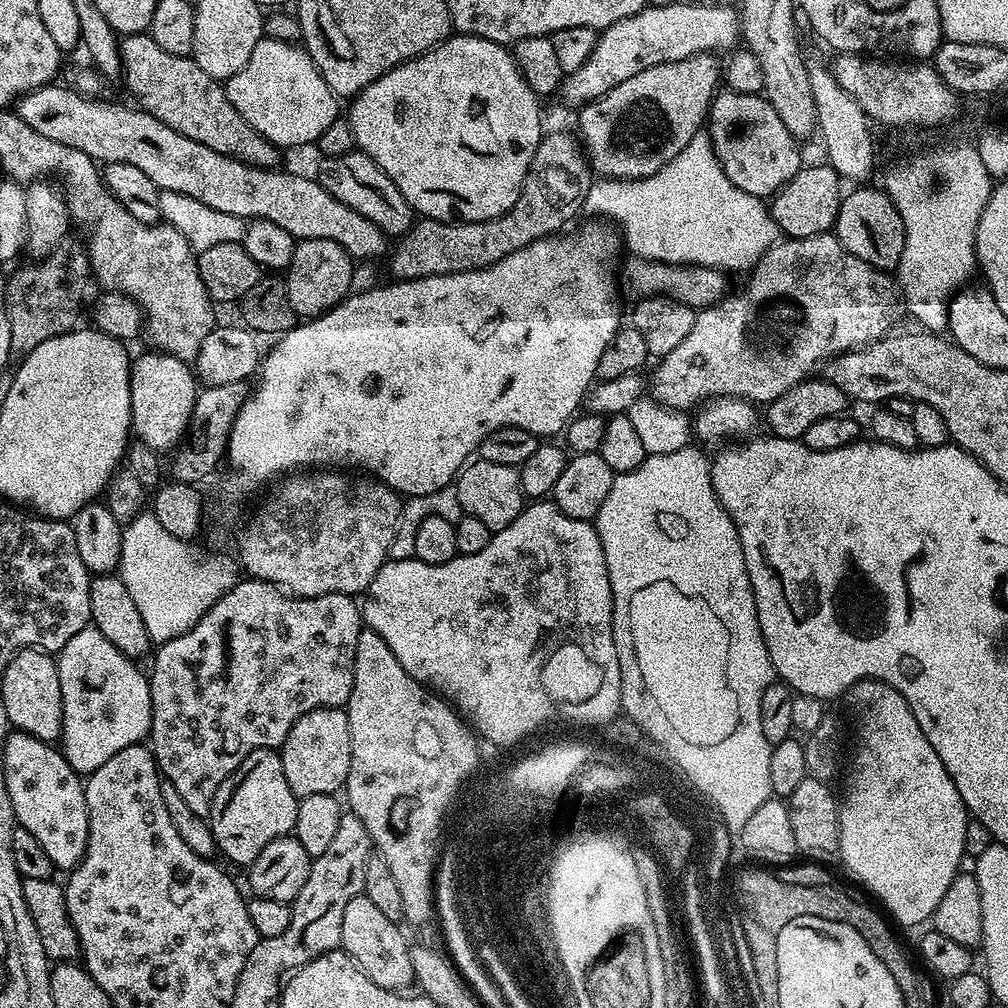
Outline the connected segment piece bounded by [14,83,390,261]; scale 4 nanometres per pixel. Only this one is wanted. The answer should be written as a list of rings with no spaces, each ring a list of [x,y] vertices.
[[[50,83],[27,92],[19,97],[14,108],[16,115],[22,118],[22,122],[26,122],[26,126],[38,130],[38,134],[54,142],[65,144],[68,148],[77,148],[96,162],[126,162],[126,166],[135,166],[137,170],[142,170],[142,174],[146,174],[146,178],[150,178],[150,182],[154,182],[157,188],[198,198],[198,202],[206,202],[206,206],[214,206],[214,210],[222,210],[222,214],[269,219],[277,226],[282,226],[297,241],[326,238],[330,242],[338,242],[338,246],[345,248],[357,261],[372,260],[384,251],[389,251],[390,240],[384,235],[384,231],[374,226],[374,222],[370,222],[368,218],[362,218],[362,214],[350,210],[350,206],[338,202],[338,198],[334,198],[321,186],[319,179],[307,180],[304,176],[295,176],[292,172],[284,172],[285,170],[255,168],[226,154],[218,154],[218,150],[210,150],[210,146],[202,146],[202,142],[194,142],[194,138],[186,138],[181,132],[166,126],[146,111],[135,107],[123,108],[120,104],[107,104],[104,98],[82,96],[68,86],[56,87],[55,83]]]

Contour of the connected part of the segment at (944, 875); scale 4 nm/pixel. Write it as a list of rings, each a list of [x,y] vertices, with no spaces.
[[[859,680],[857,684],[852,685],[850,689],[851,696],[852,708],[860,715],[860,749],[857,750],[856,757],[852,760],[852,773],[848,776],[848,785],[844,788],[844,796],[842,792],[839,855],[841,857],[844,856],[845,866],[878,899],[884,900],[885,905],[883,904],[883,907],[891,913],[894,920],[894,915],[896,915],[897,921],[895,920],[895,923],[897,925],[899,925],[898,923],[905,924],[906,927],[912,928],[915,924],[922,923],[923,920],[931,921],[935,917],[938,902],[942,902],[942,894],[946,894],[950,882],[961,871],[962,865],[960,865],[960,860],[963,861],[965,859],[964,843],[966,842],[966,826],[970,819],[970,813],[968,807],[964,805],[962,798],[958,794],[958,786],[954,786],[950,774],[946,774],[946,766],[942,766],[942,758],[938,758],[938,754],[934,750],[934,746],[930,746],[926,734],[922,734],[922,726],[918,726],[918,718],[914,718],[906,698],[902,698],[902,694],[898,694],[898,690],[894,690],[891,686],[882,683],[880,680]]]

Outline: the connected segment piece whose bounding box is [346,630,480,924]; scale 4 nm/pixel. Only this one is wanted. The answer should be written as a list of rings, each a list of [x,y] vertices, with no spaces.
[[[362,630],[358,634],[358,650],[356,651],[356,657],[354,658],[354,674],[356,677],[354,678],[354,686],[352,687],[352,693],[350,694],[350,698],[348,699],[346,705],[346,711],[348,713],[348,721],[350,722],[350,738],[352,739],[352,761],[350,762],[350,774],[348,775],[348,782],[346,785],[346,793],[348,792],[348,804],[350,807],[351,815],[357,816],[362,824],[366,826],[366,830],[368,831],[368,837],[372,839],[375,851],[379,853],[379,855],[384,857],[386,862],[386,866],[389,867],[389,874],[391,876],[391,882],[395,887],[395,891],[398,893],[398,904],[399,907],[404,907],[404,916],[409,920],[412,924],[424,924],[428,919],[432,916],[432,879],[436,876],[436,859],[441,859],[442,850],[440,854],[440,827],[444,824],[444,815],[448,812],[448,807],[452,804],[452,799],[455,798],[456,795],[460,792],[460,787],[463,786],[464,783],[467,782],[468,779],[471,778],[472,775],[476,772],[476,767],[480,764],[480,748],[476,745],[477,737],[474,735],[473,729],[469,727],[467,723],[457,713],[454,711],[453,705],[449,703],[449,701],[441,698],[437,693],[429,690],[425,685],[420,684],[416,679],[414,679],[410,674],[406,674],[406,670],[402,670],[402,666],[398,662],[398,658],[394,658],[394,654],[390,650],[390,646],[386,646],[386,642],[378,635],[376,632],[371,630]]]

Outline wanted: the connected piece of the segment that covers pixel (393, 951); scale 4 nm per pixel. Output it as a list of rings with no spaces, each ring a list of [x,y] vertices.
[[[361,894],[346,908],[346,918],[342,922],[343,951],[371,978],[375,984],[389,990],[404,990],[408,983],[416,980],[416,970],[412,965],[412,948],[400,928],[387,916],[389,914],[379,903],[367,894]]]

